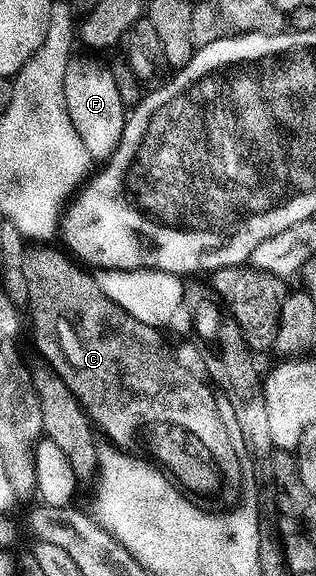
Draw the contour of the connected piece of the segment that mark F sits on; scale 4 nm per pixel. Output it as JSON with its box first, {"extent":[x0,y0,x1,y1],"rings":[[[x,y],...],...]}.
{"extent":[64,59,126,161],"rings":[[[96,59],[90,60],[89,63],[79,63],[79,61],[68,63],[64,96],[70,121],[78,137],[82,137],[86,153],[90,153],[93,161],[107,161],[120,143],[126,118],[126,108],[122,97],[118,97],[118,88],[114,85],[111,66],[107,62],[99,63]]]}

